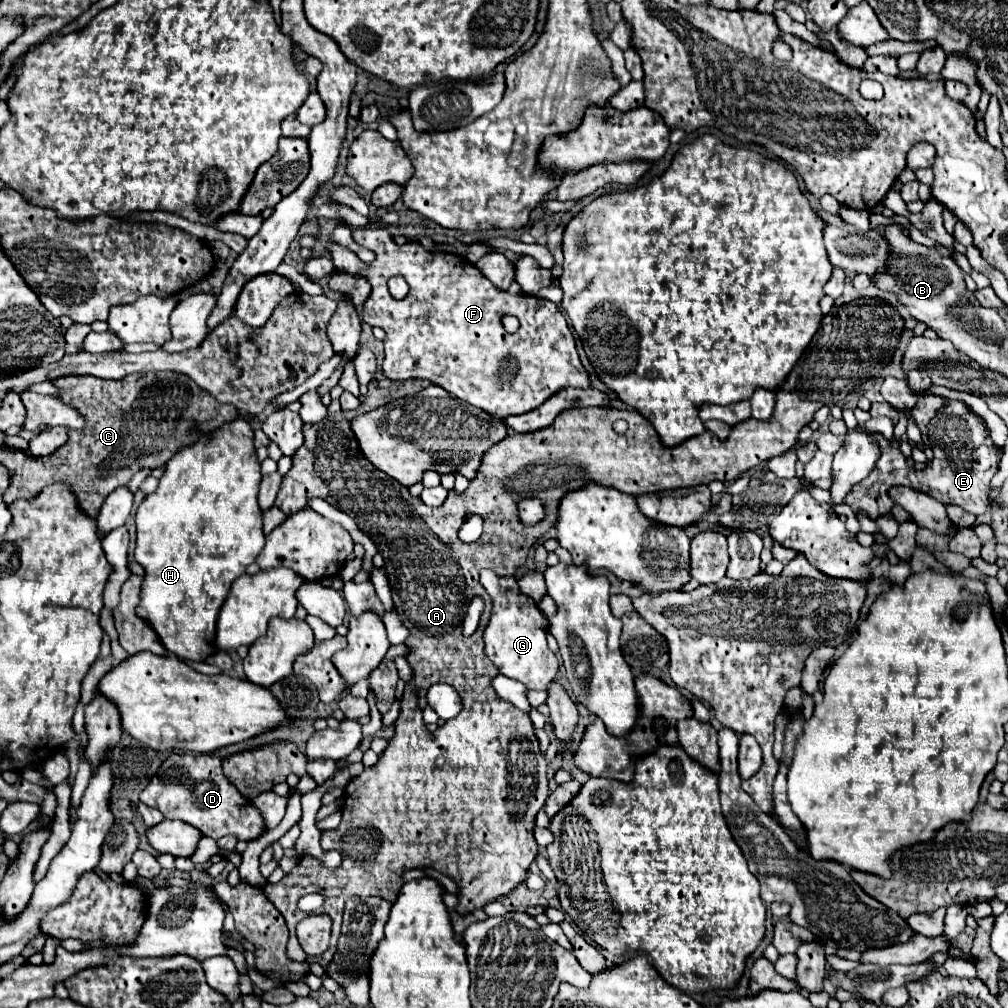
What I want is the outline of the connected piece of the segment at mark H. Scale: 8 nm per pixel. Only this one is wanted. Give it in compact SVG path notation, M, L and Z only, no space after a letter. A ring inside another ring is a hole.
M236 419L208 435L200 435L200 441L192 447L180 449L180 453L166 463L158 489L150 493L136 511L138 539L134 559L144 569L136 615L156 629L166 651L174 653L178 659L206 661L210 655L218 653L212 645L216 637L218 611L232 581L246 573L246 565L250 565L264 547L258 507L260 479L262 475L252 443L252 427L244 419Z

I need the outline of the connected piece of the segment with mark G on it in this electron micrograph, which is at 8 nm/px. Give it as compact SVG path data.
M482 569L480 583L492 597L492 617L484 631L488 659L502 675L524 683L528 689L546 689L558 673L558 659L546 645L548 619L532 599L520 595L514 577L500 577L490 569Z

